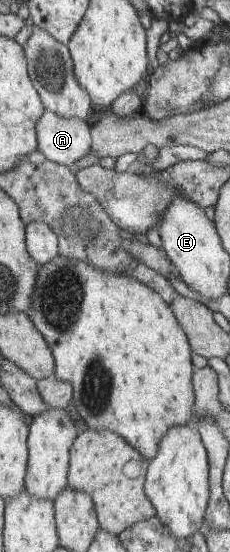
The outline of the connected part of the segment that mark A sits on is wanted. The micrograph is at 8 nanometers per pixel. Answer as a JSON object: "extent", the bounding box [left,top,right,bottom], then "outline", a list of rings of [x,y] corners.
{"extent":[36,110,91,170],"outline":[[[46,110],[36,130],[39,151],[54,163],[72,170],[76,161],[91,153],[91,127],[84,119],[66,119]]]}

